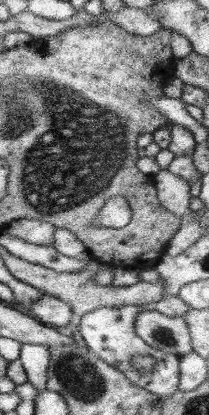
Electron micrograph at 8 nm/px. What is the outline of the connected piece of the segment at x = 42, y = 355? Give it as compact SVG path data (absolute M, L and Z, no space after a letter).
M21 345L18 358L30 383L38 392L47 391L47 371L51 362L48 346Z

